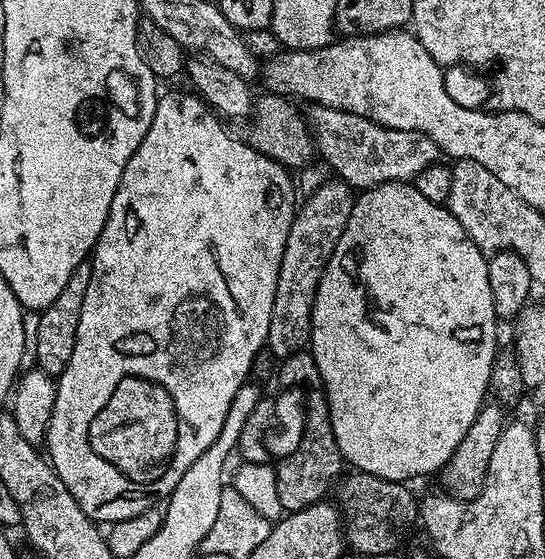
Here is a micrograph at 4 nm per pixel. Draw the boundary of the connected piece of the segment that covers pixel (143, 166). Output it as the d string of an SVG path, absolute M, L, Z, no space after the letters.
M186 92L167 93L164 97L162 94L156 100L153 123L149 123L149 131L145 131L145 139L141 139L141 147L137 147L137 151L133 151L133 159L129 159L129 163L125 163L125 171L121 175L117 195L113 195L113 203L109 207L107 222L89 258L91 278L89 279L89 288L85 290L85 303L81 303L81 323L77 323L77 343L73 343L73 355L69 359L65 371L58 377L55 386L55 402L53 403L53 415L49 419L49 427L45 438L45 453L51 466L55 468L55 474L61 479L61 483L65 483L65 487L69 487L73 499L77 499L81 511L85 511L85 515L89 515L89 519L96 523L104 523L103 521L114 523L133 519L134 516L141 515L145 510L155 507L157 500L155 500L154 493L171 494L174 488L177 487L177 483L180 482L181 475L185 475L185 471L189 470L189 467L192 467L193 463L201 457L201 453L217 439L217 435L221 432L222 423L229 412L229 405L233 402L233 397L237 395L237 391L241 390L242 385L247 383L252 376L255 357L264 352L267 336L269 335L269 319L273 319L273 295L277 295L277 275L281 271L281 255L285 251L285 239L289 239L291 224L297 212L297 200L295 201L295 197L297 198L297 185L287 166L278 165L273 158L257 152L253 147L249 147L238 136L232 135L230 137L227 134L226 127L223 126L226 124L220 120L215 110L194 92Z

